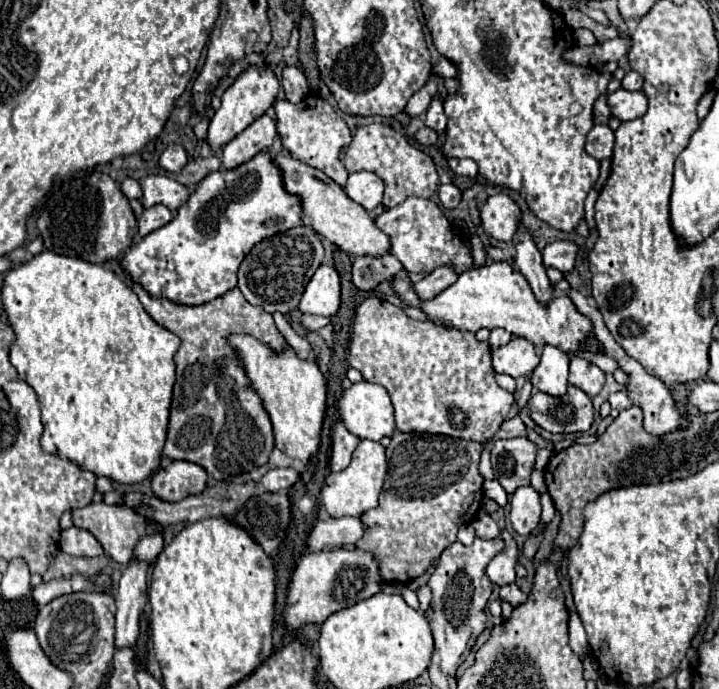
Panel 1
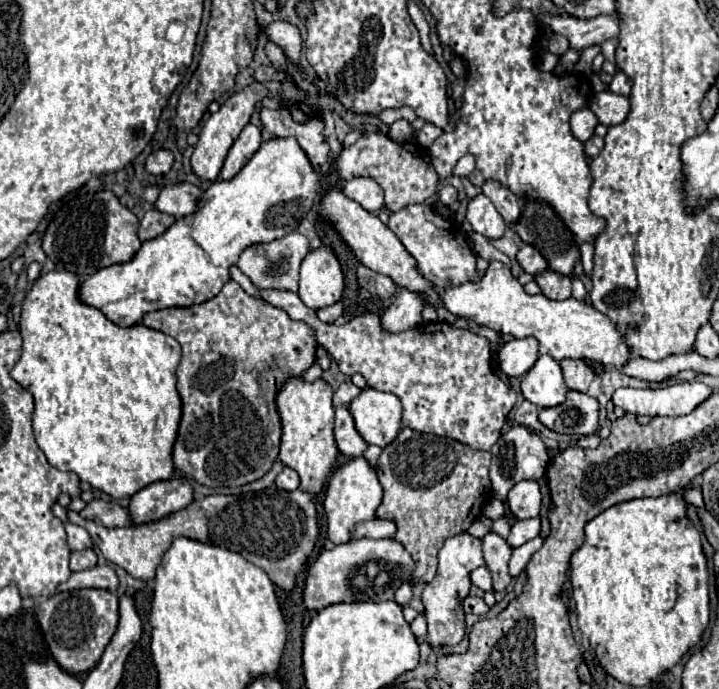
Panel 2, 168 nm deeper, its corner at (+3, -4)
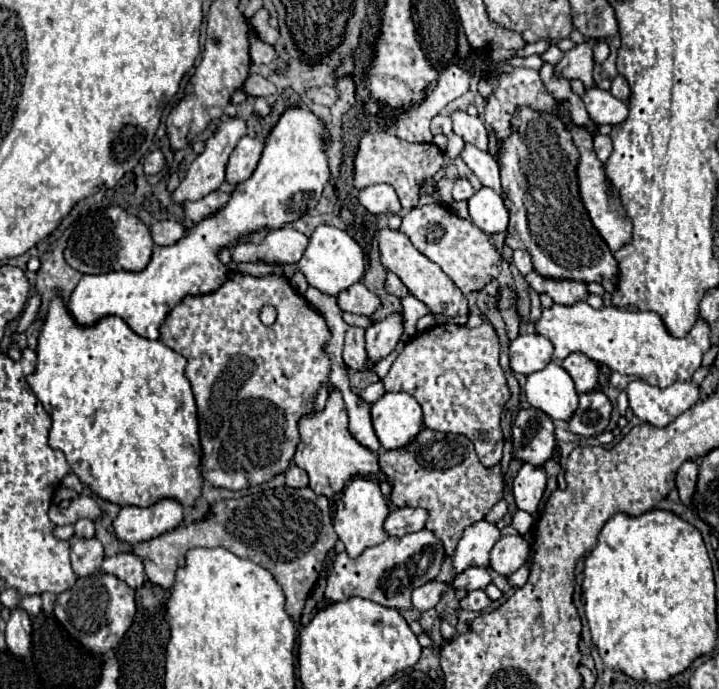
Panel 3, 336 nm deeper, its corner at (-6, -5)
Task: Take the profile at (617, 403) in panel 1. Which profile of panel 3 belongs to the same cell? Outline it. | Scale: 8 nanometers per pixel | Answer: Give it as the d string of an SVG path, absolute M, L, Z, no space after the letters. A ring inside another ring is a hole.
M635 380L629 384L627 394L633 414L657 428L673 422L701 398L699 388L691 382L675 382L667 388L657 388L643 380Z

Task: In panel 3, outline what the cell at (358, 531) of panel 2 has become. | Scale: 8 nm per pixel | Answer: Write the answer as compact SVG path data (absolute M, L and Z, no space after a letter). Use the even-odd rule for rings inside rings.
M395 508L387 520L385 520L385 530L389 532L389 536L405 536L417 530L425 528L425 520L427 520L427 512L423 508Z

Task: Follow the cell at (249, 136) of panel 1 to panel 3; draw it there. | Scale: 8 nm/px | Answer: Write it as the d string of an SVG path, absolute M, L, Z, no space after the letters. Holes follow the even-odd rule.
M243 136L229 156L227 182L233 186L239 182L245 182L253 174L257 162L261 158L261 152L263 152L263 142L259 138Z

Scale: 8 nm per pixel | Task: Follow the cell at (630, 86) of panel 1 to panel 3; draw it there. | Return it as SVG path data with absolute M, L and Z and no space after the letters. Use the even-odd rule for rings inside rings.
M617 76L617 78L613 80L609 92L611 92L615 98L627 102L627 98L629 98L629 84L627 84L627 80L625 80L623 76Z

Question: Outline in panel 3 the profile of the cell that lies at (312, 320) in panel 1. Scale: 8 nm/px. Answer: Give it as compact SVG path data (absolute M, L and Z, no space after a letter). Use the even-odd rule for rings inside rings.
M361 282L345 288L345 292L339 292L337 294L337 304L343 312L365 314L365 316L371 316L375 310L381 308L379 296L369 292Z

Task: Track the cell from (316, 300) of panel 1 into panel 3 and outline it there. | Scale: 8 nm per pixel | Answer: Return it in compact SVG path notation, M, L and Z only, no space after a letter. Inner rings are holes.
M321 224L309 236L309 244L307 244L301 260L297 264L279 264L279 266L285 268L287 276L293 276L295 270L303 272L311 286L319 288L325 294L337 296L341 290L357 284L363 278L365 254L363 254L363 248L359 246L359 242L347 230Z

